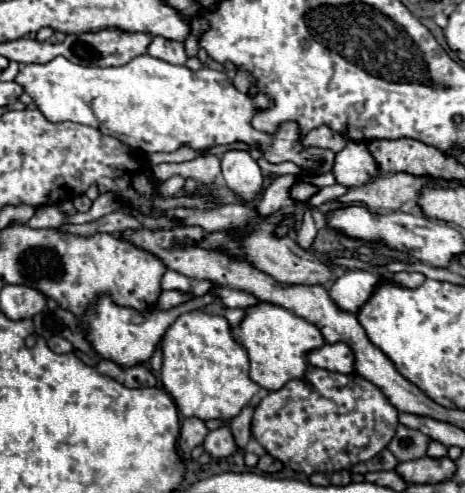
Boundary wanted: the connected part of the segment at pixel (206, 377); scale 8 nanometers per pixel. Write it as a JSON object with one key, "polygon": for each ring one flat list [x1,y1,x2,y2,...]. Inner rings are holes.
{"polygon":[[200,310,178,316,164,334,162,350,164,364,160,378,182,416,230,422,260,390,260,386,248,376,250,366,246,350,234,340,230,324,222,316,208,316]]}

